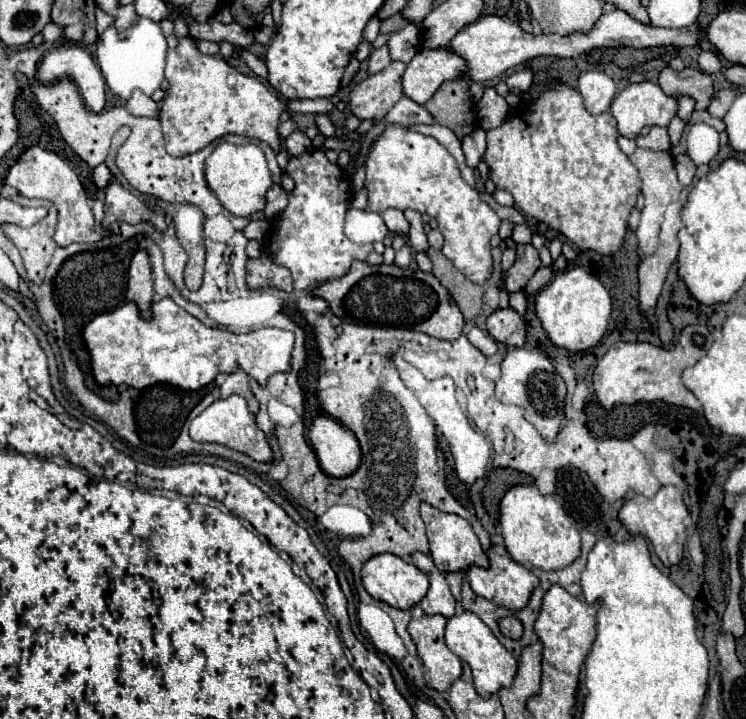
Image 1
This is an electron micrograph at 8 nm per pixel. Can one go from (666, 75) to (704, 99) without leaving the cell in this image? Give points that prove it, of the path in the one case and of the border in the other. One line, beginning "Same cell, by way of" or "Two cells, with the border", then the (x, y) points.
Same cell, by way of (685, 87)

